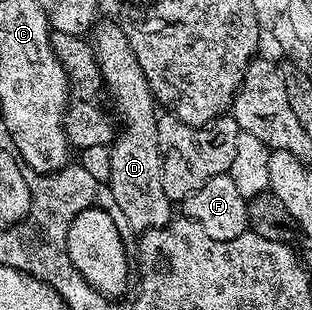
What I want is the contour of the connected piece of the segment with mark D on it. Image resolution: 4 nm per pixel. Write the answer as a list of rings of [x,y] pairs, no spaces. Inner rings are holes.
[[[115,20],[104,21],[91,30],[90,44],[96,62],[100,68],[106,93],[112,96],[116,104],[115,112],[120,112],[122,124],[111,142],[109,155],[110,171],[106,182],[114,195],[114,203],[122,207],[122,215],[126,225],[135,231],[160,229],[173,220],[173,202],[168,200],[166,191],[162,191],[162,159],[158,147],[158,116],[154,102],[154,94],[146,83],[146,75],[142,75],[142,67],[138,67],[138,59],[134,59],[134,51],[128,46],[126,35]]]

